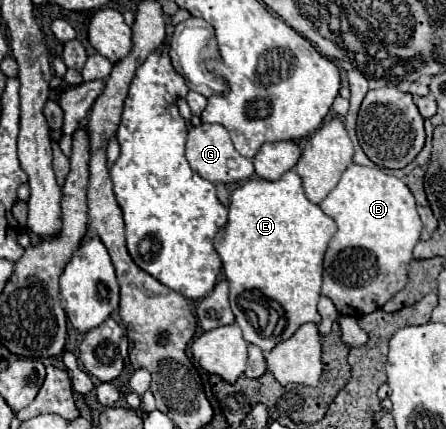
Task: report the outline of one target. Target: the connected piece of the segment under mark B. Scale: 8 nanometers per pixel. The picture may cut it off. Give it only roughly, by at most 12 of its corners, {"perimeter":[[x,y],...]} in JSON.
{"perimeter":[[349,164],[319,206],[337,224],[321,294],[365,316],[405,286],[413,194]]}

